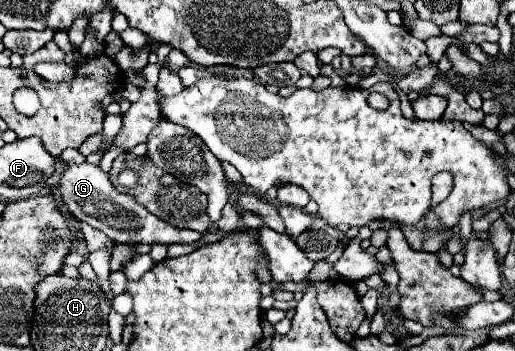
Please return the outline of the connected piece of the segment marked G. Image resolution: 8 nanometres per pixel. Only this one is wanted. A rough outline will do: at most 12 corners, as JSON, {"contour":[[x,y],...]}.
{"contour":[[67,166],[59,196],[117,244],[191,244],[117,192],[99,166]]}

